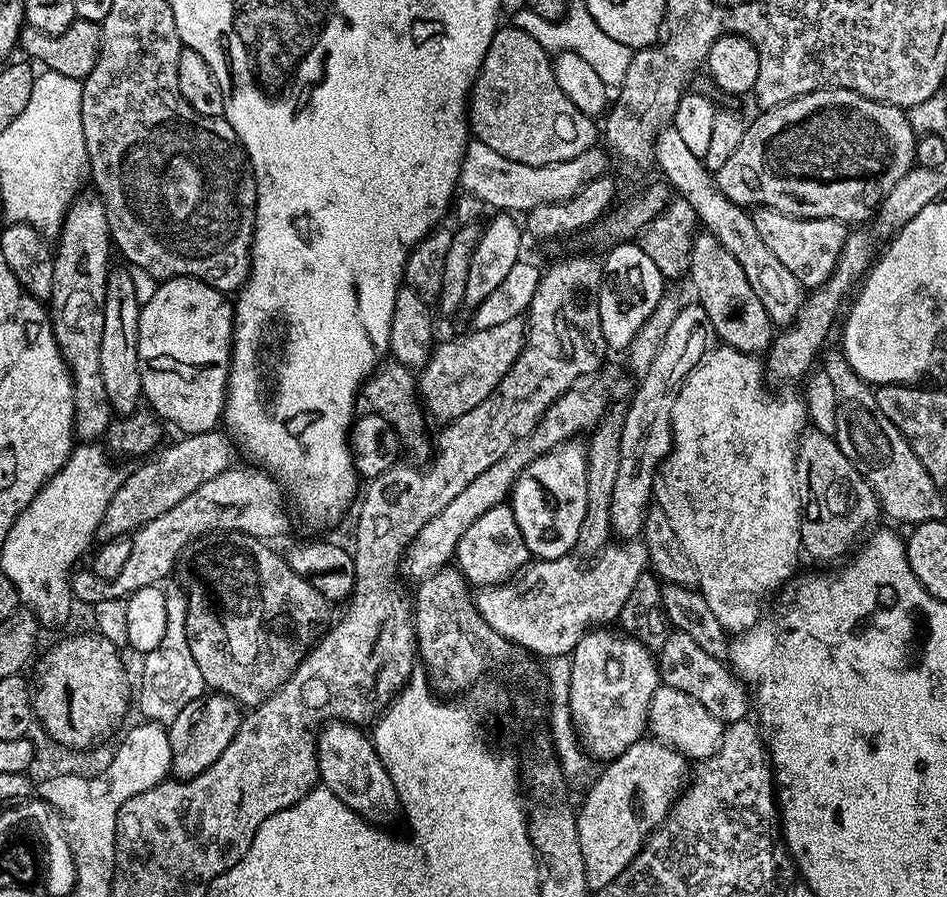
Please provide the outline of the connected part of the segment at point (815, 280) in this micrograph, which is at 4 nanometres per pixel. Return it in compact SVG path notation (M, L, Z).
M753 208L751 213L762 242L766 242L767 248L778 257L778 262L782 262L782 266L786 266L805 289L817 288L826 282L838 262L838 254L850 231L849 225L834 218L798 218L773 208Z

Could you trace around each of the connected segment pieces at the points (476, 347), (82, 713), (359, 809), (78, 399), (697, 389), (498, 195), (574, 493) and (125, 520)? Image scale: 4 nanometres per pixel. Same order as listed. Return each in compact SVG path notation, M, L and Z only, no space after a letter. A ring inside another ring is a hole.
M509 318L498 326L476 328L469 336L460 336L457 340L437 343L433 347L428 363L418 372L419 398L427 415L433 420L447 422L462 418L478 402L482 402L506 378L510 366L522 352L526 324L521 318Z
M72 636L61 644L56 644L48 652L48 661L44 664L44 673L40 676L40 685L34 688L34 712L44 717L54 737L64 739L70 746L83 746L98 739L116 725L120 713L124 711L125 683L120 672L118 659L122 657L121 649L105 636Z
M333 719L328 723L323 725L316 742L319 783L369 824L388 826L396 812L398 816L401 811L400 799L386 766L380 761L376 747L372 745L369 733L351 722Z
M81 191L68 207L64 224L60 227L59 237L54 244L54 286L50 301L52 333L68 367L68 373L72 376L74 436L80 442L99 441L114 419L101 371L103 303L106 302L106 282L110 269L108 255L113 255L113 252L114 245L108 235L104 204L95 191Z
M713 346L696 363L692 373L684 379L682 390L674 402L672 450L668 453L667 458L660 463L652 490L655 507L662 509L666 518L670 518L670 523L674 525L674 534L678 534L678 542L682 542L682 550L686 550L686 554L690 554L690 562L694 562L699 592L710 604L710 609L713 610L714 616L718 618L721 626L732 634L743 634L756 627L761 619L760 608L756 603L767 592L782 587L791 578L796 563L802 560L800 495L796 493L796 446L800 443L800 437L809 423L808 412L804 409L803 399L797 394L795 396L794 393L788 392L785 396L771 396L764 389L764 384L766 385L765 365L761 361L759 364L756 360L759 359L750 352L739 352L737 348L727 346Z
M472 138L469 139L460 167L459 187L470 196L483 200L489 209L496 208L492 210L499 210L504 214L526 214L534 210L534 206L562 202L578 194L582 186L609 171L608 160L610 161L609 153L603 147L593 146L577 156L561 158L553 164L534 166L502 158L498 150L490 150L490 146Z
M571 439L538 456L518 474L510 507L529 553L538 560L569 555L576 548L582 518L586 518L586 462L588 449L579 439Z
M223 431L193 432L180 439L184 440L170 445L169 448L161 447L151 458L137 463L140 465L129 476L127 473L121 479L100 523L98 536L101 541L139 531L152 519L178 505L178 502L197 490L198 486L222 474L233 463L234 444ZM152 458L153 460L150 460Z

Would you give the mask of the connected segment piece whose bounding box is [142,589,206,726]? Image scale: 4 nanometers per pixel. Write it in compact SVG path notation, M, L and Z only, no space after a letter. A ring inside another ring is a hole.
M167 589L165 591L166 631L159 646L156 647L152 653L147 653L144 656L148 662L148 664L146 664L146 678L144 678L146 690L144 690L144 696L142 696L142 698L144 698L144 712L150 714L150 716L154 716L154 718L160 718L160 724L163 726L172 724L174 718L178 718L178 714L180 714L190 702L200 699L206 692L201 672L202 666L194 662L193 655L190 651L189 640L186 638L187 593L181 589L178 590Z

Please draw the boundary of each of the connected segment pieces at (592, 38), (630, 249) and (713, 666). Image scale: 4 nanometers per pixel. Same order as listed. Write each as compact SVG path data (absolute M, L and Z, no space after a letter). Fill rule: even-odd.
M569 3L562 20L543 20L531 14L524 14L524 17L518 20L518 26L526 30L526 34L530 34L530 38L537 40L549 53L573 52L578 54L579 58L591 65L591 69L602 78L602 82L606 85L619 86L622 78L626 78L626 69L630 67L633 49L622 46L622 42L614 42L610 34L605 34L598 26L598 22L590 18L583 3Z
M639 243L617 244L609 247L607 252L608 257L603 257L602 260L604 280L600 284L600 325L609 349L615 350L615 348L623 349L628 345L634 338L634 334L638 334L638 330L642 330L646 318L650 318L650 314L654 314L654 306L658 306L658 302L666 294L666 288L664 288L666 277L658 270L658 266L654 266L654 262L640 248Z
M677 630L669 631L666 642L658 650L660 683L697 699L713 715L727 726L745 719L750 712L750 696L745 685L734 675L725 661L711 657L690 638Z

